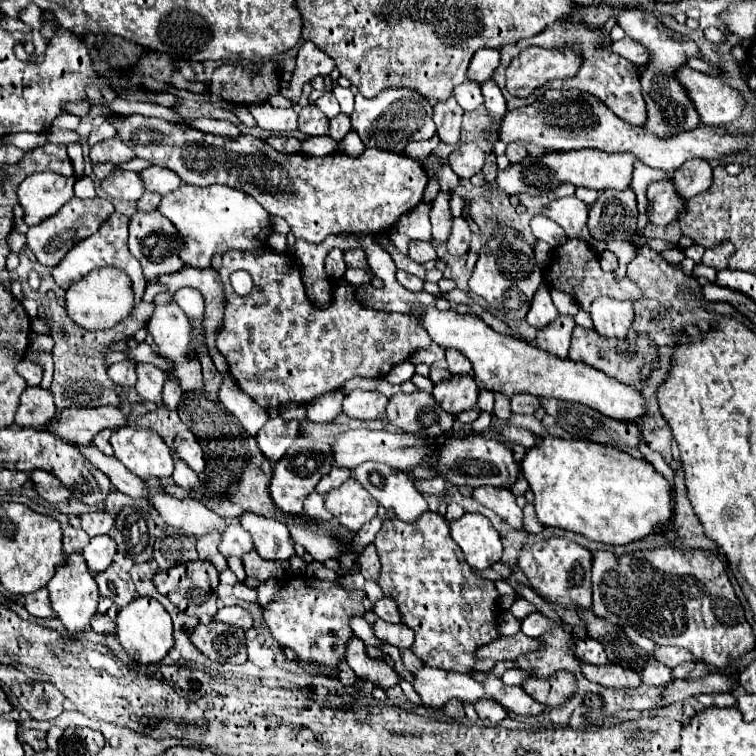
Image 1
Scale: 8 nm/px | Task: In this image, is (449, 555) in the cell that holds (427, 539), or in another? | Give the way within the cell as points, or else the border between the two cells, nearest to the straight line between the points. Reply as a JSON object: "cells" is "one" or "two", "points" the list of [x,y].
{"cells":"one","points":[[441,541]]}

